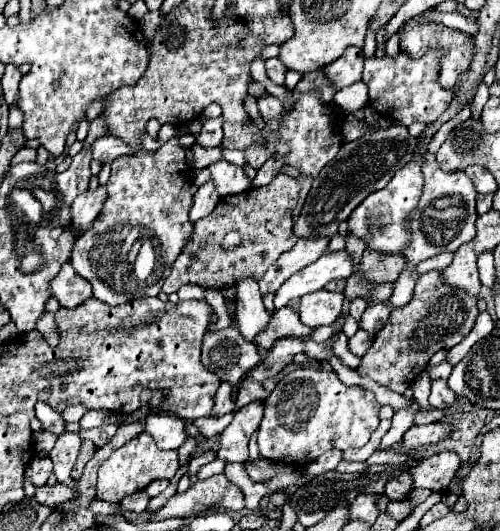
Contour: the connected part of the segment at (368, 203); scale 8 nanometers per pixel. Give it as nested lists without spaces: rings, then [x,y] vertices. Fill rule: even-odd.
[[[416,148],[414,158],[394,174],[388,186],[372,192],[372,196],[364,198],[364,202],[358,204],[356,210],[350,214],[348,232],[366,242],[366,252],[400,254],[400,256],[404,254],[404,248],[408,246],[408,212],[416,208],[424,186],[422,166],[424,166],[424,154]]]

